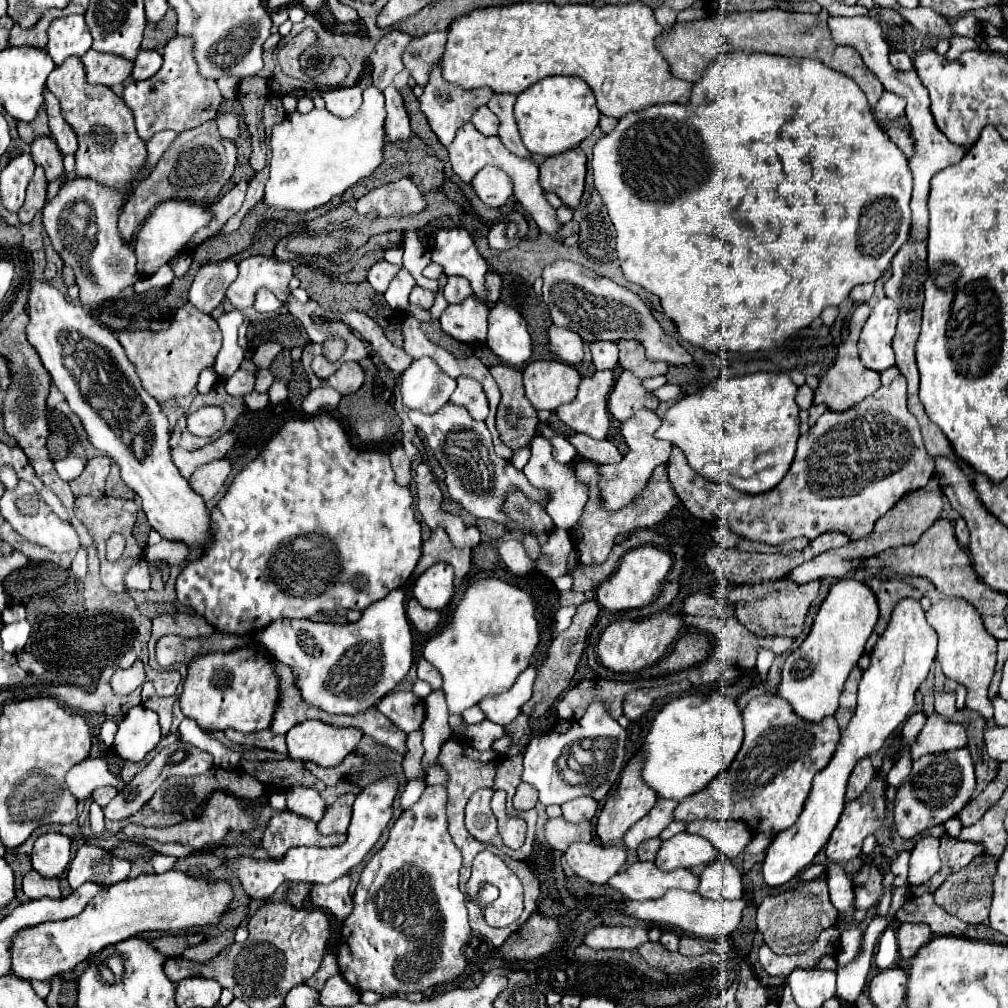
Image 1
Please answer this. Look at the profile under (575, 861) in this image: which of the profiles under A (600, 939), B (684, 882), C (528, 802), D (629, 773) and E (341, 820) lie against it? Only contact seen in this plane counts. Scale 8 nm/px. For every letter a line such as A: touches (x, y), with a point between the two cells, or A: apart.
A: apart
B: touches (616, 873)
C: apart
D: touches (609, 845)
E: apart

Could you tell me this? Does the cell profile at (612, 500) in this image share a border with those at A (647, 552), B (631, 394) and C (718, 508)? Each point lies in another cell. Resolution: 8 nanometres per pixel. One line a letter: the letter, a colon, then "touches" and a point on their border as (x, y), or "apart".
A: apart
B: touches (637, 410)
C: touches (670, 455)

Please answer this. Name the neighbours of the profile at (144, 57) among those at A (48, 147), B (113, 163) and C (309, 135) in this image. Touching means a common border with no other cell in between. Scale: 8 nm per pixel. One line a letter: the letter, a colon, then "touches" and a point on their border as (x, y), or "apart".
A: apart
B: apart
C: apart

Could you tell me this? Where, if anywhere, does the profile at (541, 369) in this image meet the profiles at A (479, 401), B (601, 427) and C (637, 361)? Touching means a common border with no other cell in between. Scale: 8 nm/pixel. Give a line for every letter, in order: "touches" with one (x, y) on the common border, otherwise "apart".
A: apart
B: touches (572, 399)
C: apart

